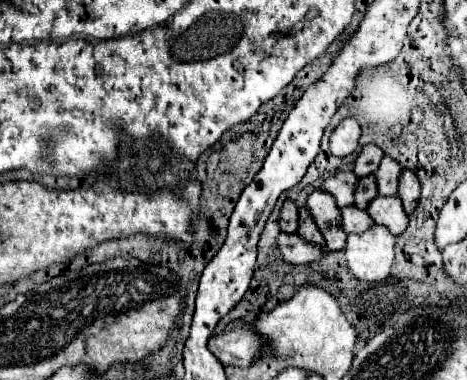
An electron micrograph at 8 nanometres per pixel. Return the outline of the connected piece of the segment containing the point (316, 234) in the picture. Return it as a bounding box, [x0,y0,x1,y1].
[297,206,323,246]

